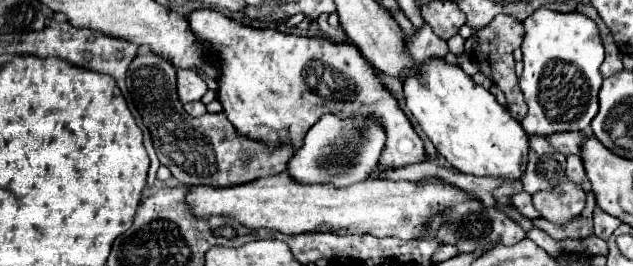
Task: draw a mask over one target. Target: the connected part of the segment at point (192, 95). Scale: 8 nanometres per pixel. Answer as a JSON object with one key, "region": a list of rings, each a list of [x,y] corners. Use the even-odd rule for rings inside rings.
{"region":[[[178,70],[176,90],[178,90],[178,100],[182,104],[186,104],[186,102],[200,100],[206,94],[208,86],[206,86],[206,82],[204,82],[204,78],[200,74],[194,74],[190,70]]]}

